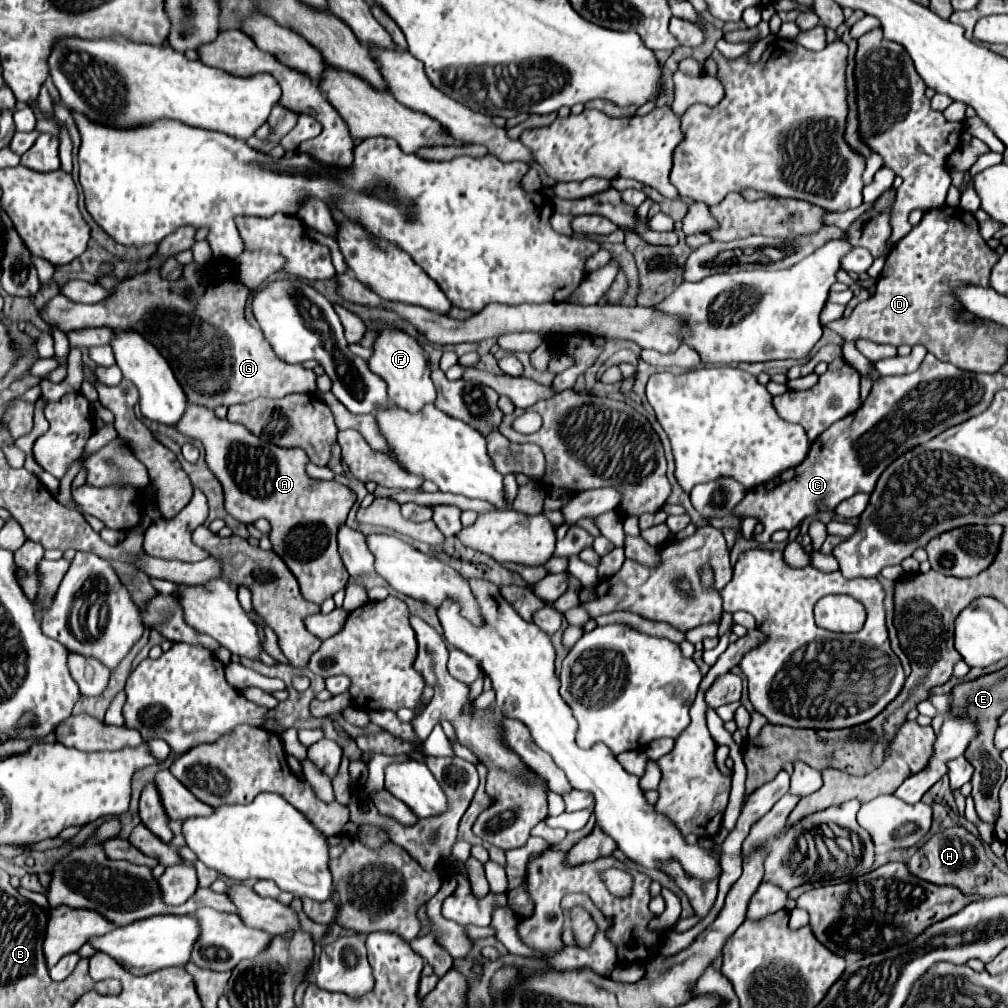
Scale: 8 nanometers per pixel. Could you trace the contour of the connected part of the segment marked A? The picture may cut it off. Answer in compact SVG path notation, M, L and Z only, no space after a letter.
M188 405L178 429L204 443L208 467L224 487L226 513L242 523L266 519L272 525L272 547L298 579L304 599L322 605L336 591L346 587L350 575L338 555L336 533L356 503L354 491L336 481L308 477L304 471L308 455L300 451L300 447L276 447L252 435L242 425L218 419L214 411L206 407Z

